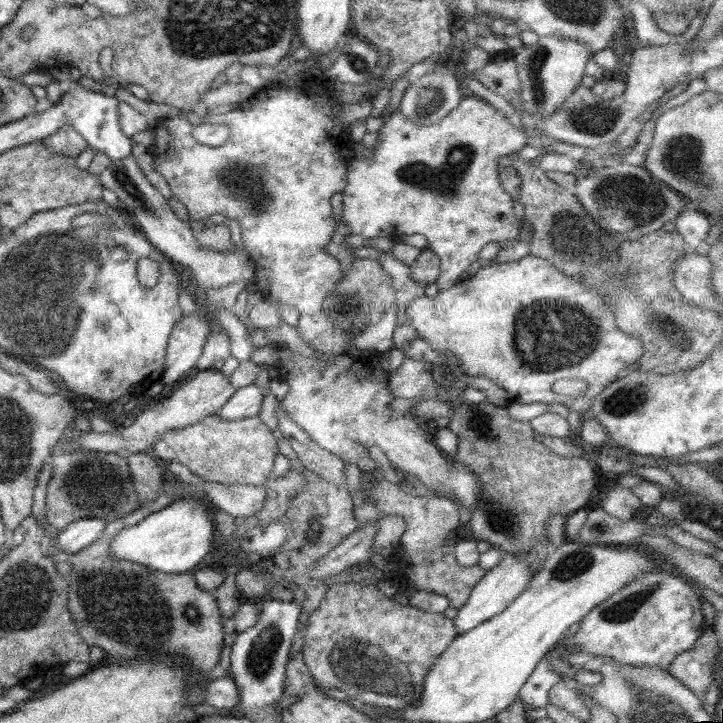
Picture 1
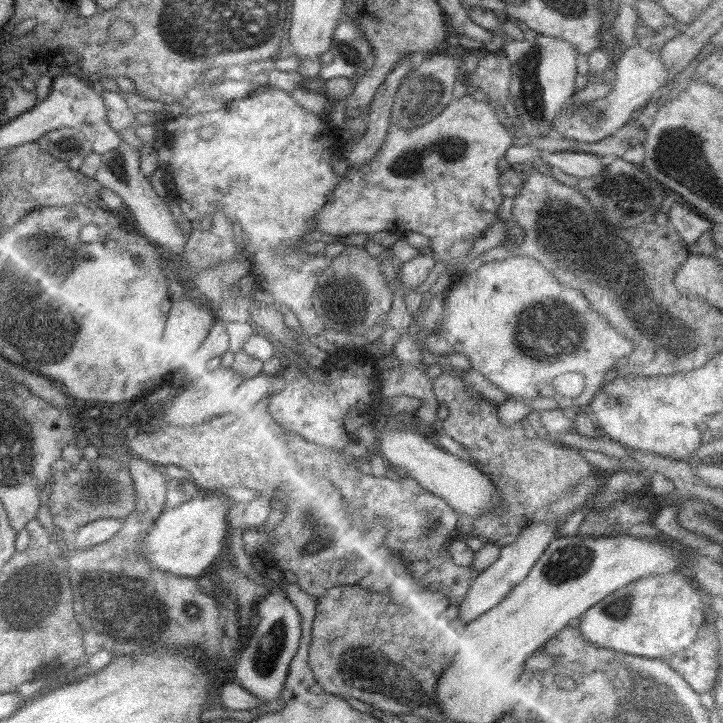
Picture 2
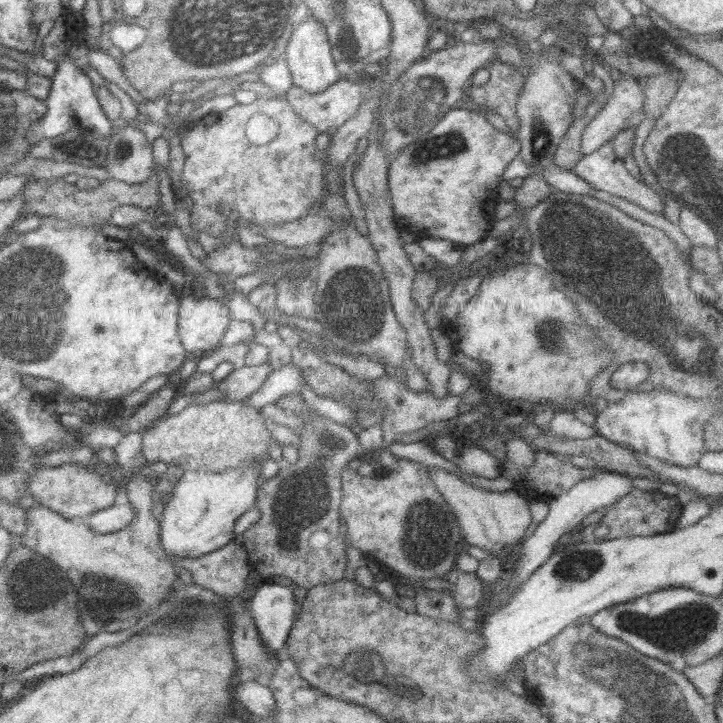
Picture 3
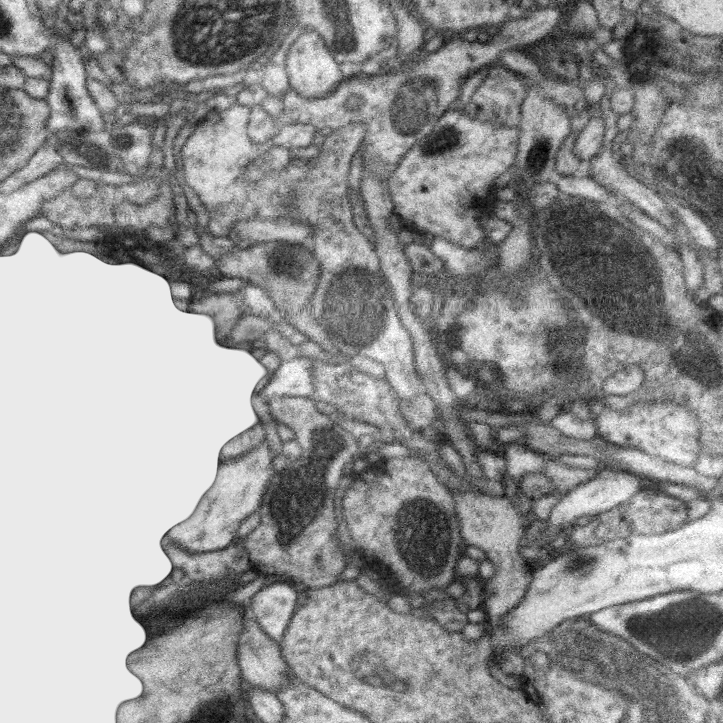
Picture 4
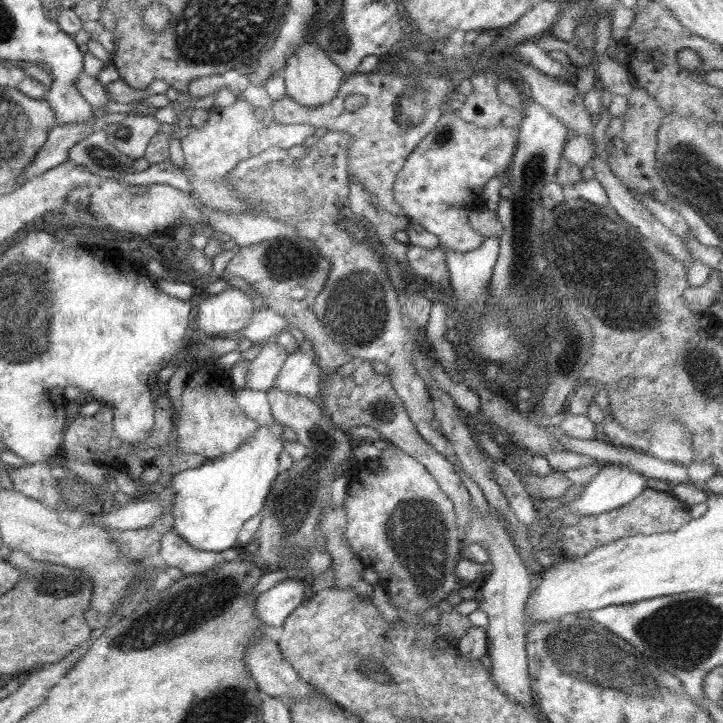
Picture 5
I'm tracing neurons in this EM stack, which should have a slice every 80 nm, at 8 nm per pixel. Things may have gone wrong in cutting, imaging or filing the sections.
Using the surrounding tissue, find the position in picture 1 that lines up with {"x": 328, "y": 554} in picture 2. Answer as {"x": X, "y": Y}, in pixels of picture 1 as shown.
{"x": 323, "y": 550}

